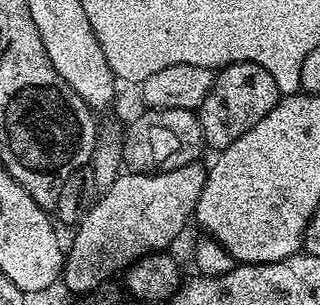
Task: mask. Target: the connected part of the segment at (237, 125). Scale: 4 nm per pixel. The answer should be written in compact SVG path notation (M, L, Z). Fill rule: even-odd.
M229 63L219 68L210 93L198 108L200 128L204 134L205 144L209 148L223 149L234 145L246 129L254 129L270 109L274 109L282 96L278 85L274 85L274 77L262 65L257 63Z

